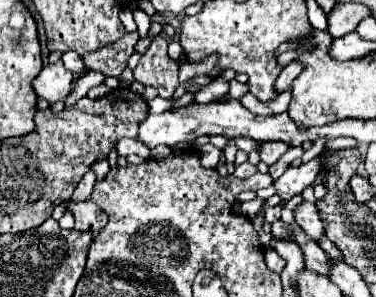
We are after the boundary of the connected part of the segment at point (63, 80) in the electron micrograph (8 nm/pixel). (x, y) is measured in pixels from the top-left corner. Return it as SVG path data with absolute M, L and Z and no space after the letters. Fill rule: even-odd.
M61 61L43 67L43 71L35 77L33 89L39 97L47 99L49 103L57 103L65 99L71 93L71 83L73 83L73 73L61 65Z

